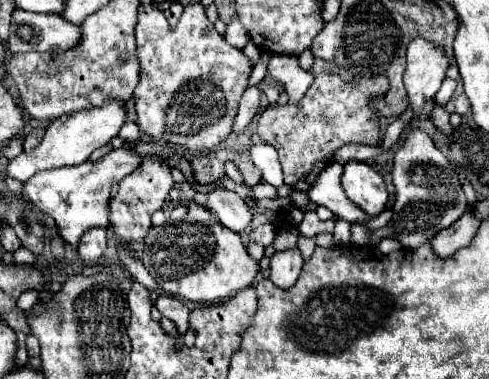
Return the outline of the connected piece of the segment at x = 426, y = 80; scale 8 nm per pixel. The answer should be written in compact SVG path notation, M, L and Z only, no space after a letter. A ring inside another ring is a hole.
M424 38L412 40L406 58L408 66L404 72L404 86L408 90L408 100L414 108L414 114L420 114L420 110L434 100L450 62L442 46Z

